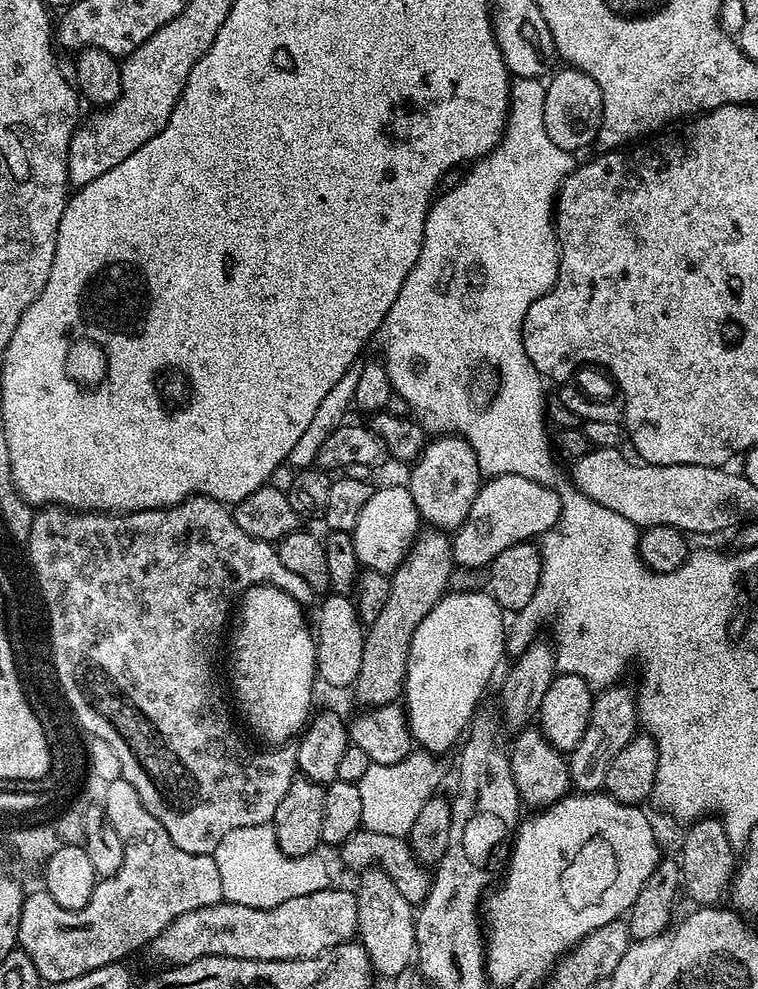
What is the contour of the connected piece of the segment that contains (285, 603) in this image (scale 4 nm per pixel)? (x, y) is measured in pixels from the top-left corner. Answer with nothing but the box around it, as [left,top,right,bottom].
[228,584,317,746]

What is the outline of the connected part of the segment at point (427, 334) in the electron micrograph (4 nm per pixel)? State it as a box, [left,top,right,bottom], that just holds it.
[378,76,574,486]

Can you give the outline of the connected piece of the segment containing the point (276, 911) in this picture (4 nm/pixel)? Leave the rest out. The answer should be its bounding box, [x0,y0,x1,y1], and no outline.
[150,886,358,966]

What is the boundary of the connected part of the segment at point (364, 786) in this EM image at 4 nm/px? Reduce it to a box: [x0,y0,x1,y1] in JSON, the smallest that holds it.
[358,750,448,837]

